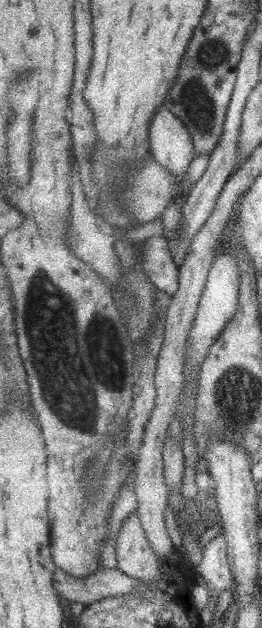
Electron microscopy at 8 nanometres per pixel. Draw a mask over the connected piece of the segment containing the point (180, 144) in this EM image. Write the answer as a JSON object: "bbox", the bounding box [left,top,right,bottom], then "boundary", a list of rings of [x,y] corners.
{"bbox":[150,106,194,176],"boundary":[[[160,106],[150,122],[150,150],[153,158],[164,166],[172,176],[188,172],[194,160],[194,143],[181,118],[172,111]]]}

